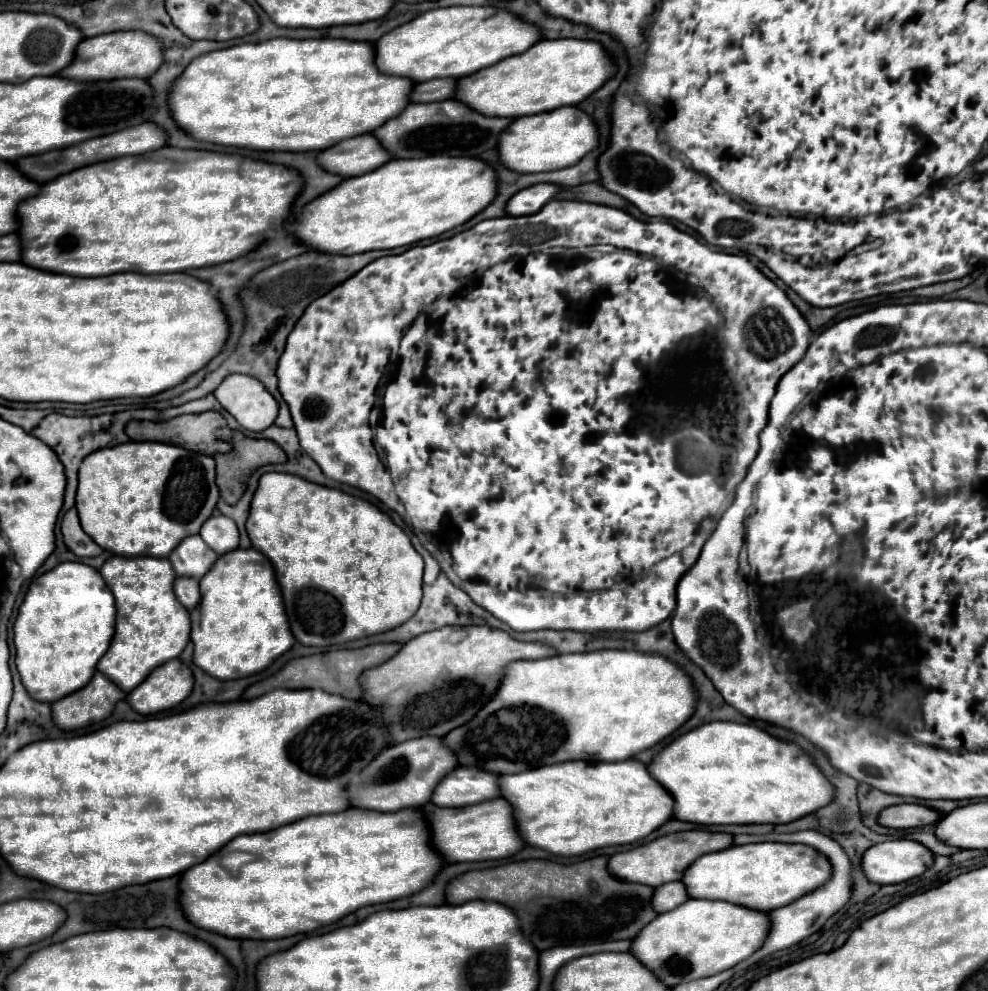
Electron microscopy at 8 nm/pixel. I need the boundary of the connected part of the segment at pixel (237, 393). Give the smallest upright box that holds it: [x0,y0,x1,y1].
[214,374,278,432]

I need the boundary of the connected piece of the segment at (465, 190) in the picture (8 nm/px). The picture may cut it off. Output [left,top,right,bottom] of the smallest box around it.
[296,156,498,254]

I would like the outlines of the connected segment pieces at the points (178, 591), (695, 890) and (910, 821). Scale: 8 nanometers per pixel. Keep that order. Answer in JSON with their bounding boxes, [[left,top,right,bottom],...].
[[174,578,200,610],[682,842,830,912],[878,804,940,828]]

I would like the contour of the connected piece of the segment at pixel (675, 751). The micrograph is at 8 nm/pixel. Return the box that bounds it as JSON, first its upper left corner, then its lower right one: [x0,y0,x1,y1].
[648,722,830,824]

